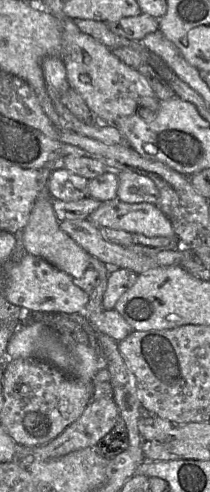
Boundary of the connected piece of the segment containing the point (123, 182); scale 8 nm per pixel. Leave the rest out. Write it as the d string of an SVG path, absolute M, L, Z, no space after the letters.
M118 171L119 185L117 198L125 203L157 204L159 190L147 176L132 172Z

